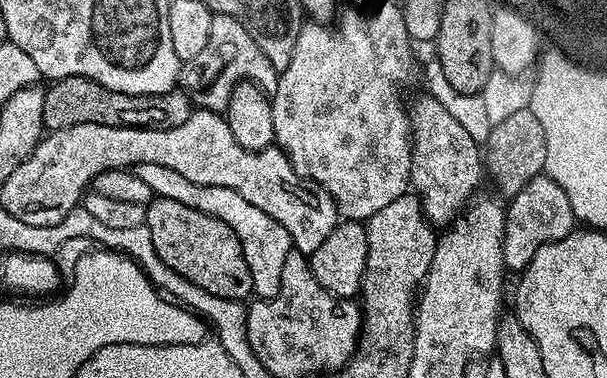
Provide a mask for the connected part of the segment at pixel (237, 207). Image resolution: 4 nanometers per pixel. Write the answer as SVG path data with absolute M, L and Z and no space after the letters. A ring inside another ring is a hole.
M142 162L136 165L134 171L138 178L142 178L142 182L146 182L146 186L150 186L153 197L174 198L174 202L182 202L185 206L194 206L194 210L202 210L202 214L210 214L214 218L226 222L226 226L230 226L230 230L234 230L234 234L238 234L238 242L242 242L242 254L246 254L246 266L250 266L250 282L253 293L262 300L269 300L274 298L274 294L278 294L278 290L282 286L282 269L286 267L286 256L294 251L290 234L286 230L286 226L282 226L282 222L274 222L274 218L270 218L270 214L266 214L266 210L258 210L258 206L246 202L246 198L242 198L242 194L238 194L238 190L230 190L226 186L202 186L198 182L190 182L190 178L182 178L182 174L170 170L170 166L158 166L158 162Z

